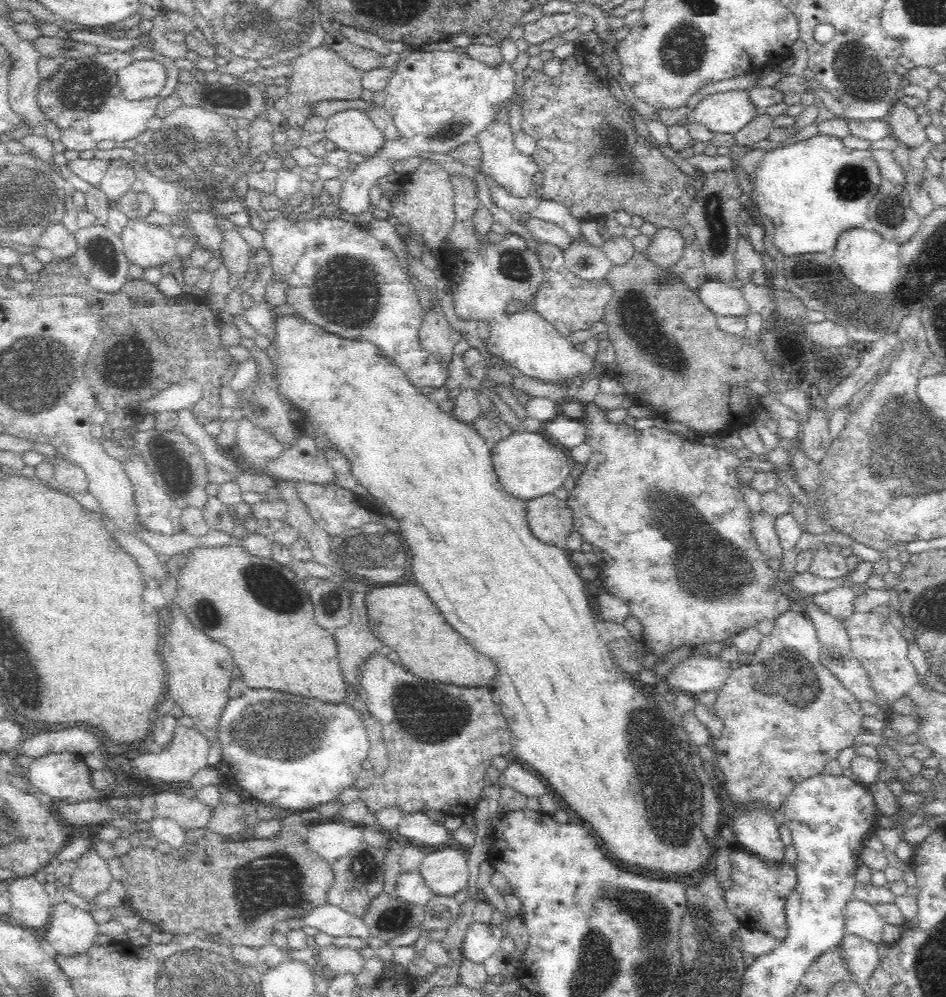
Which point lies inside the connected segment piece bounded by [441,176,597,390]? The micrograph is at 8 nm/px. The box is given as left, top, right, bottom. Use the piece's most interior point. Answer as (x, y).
(485, 278)

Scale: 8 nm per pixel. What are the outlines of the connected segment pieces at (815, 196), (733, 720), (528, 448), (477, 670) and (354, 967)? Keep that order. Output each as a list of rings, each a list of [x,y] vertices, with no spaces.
[[[826,134],[808,140],[798,140],[784,148],[768,151],[755,168],[751,197],[758,210],[771,218],[775,228],[773,244],[785,256],[799,254],[831,253],[842,232],[867,226],[867,208],[870,200],[878,194],[882,178],[879,166],[867,150],[850,150],[843,143]]]
[[[789,609],[788,612],[780,614],[776,620],[772,621],[772,630],[768,636],[763,636],[760,639],[758,648],[754,653],[754,658],[747,665],[731,669],[731,673],[724,679],[724,682],[717,688],[717,698],[714,702],[714,712],[716,716],[722,721],[722,731],[720,736],[712,739],[710,746],[714,750],[714,756],[716,756],[716,763],[712,765],[712,772],[716,775],[717,782],[724,785],[723,790],[726,790],[728,794],[728,800],[732,802],[732,812],[728,820],[733,820],[733,816],[736,812],[748,814],[752,810],[759,810],[762,813],[775,813],[780,805],[787,800],[788,795],[798,786],[812,778],[812,776],[818,776],[818,774],[824,773],[824,766],[828,766],[831,761],[837,760],[838,754],[852,746],[856,736],[866,730],[862,727],[862,717],[864,716],[858,700],[852,696],[851,692],[846,690],[846,687],[842,686],[842,683],[820,662],[819,654],[821,648],[818,642],[814,625],[810,625],[810,619],[806,619],[806,616],[800,611]]]
[[[540,431],[512,432],[491,444],[491,451],[493,468],[499,482],[510,495],[524,501],[554,493],[554,490],[563,487],[572,469],[570,456],[554,447]]]
[[[398,584],[398,586],[381,585],[369,588],[365,598],[367,618],[373,635],[384,645],[398,653],[400,662],[404,668],[421,679],[430,682],[436,681],[444,684],[452,684],[464,688],[490,687],[492,680],[496,678],[496,665],[480,652],[476,652],[472,646],[466,644],[466,639],[446,624],[446,620],[440,616],[438,608],[430,602],[421,586],[417,584]]]
[[[333,944],[318,952],[319,963],[332,970],[337,975],[360,974],[364,968],[365,959],[356,949],[337,947]]]

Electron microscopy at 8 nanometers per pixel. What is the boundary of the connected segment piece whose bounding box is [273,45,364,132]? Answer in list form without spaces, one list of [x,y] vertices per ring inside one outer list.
[[[318,46],[305,54],[292,60],[292,76],[288,80],[287,93],[273,102],[274,108],[281,112],[288,120],[288,126],[294,131],[304,129],[308,118],[314,115],[314,108],[320,102],[326,100],[356,100],[360,98],[364,88],[361,85],[361,77],[358,70],[344,63],[344,60],[326,46]]]

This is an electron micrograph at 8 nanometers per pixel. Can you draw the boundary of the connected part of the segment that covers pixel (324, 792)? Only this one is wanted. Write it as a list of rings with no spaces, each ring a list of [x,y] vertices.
[[[247,687],[242,690],[240,696],[229,698],[227,700],[226,706],[219,716],[217,730],[218,740],[221,743],[221,749],[223,751],[222,759],[216,765],[220,784],[228,790],[236,792],[238,796],[251,802],[266,804],[266,806],[276,806],[276,808],[302,813],[305,810],[317,808],[319,804],[324,804],[325,802],[334,800],[334,798],[338,798],[338,795],[344,790],[344,788],[360,785],[366,775],[362,762],[367,758],[368,754],[367,732],[364,728],[362,719],[349,702],[342,702],[342,704],[326,704],[325,702],[312,700],[305,696],[284,694],[283,692],[268,690],[266,688],[254,689]]]

